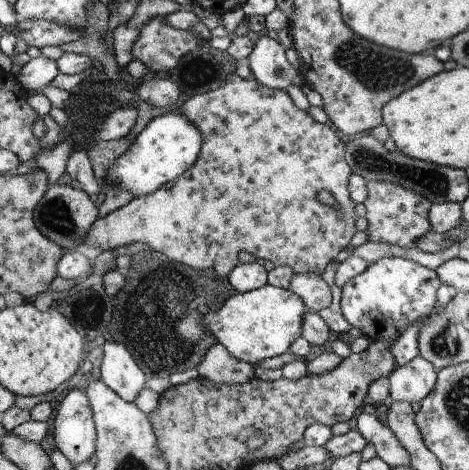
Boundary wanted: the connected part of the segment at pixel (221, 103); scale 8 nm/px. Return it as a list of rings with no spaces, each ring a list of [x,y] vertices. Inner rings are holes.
[[[236,73],[220,88],[200,94],[200,96],[194,96],[188,102],[183,103],[184,105],[181,105],[180,102],[180,108],[176,110],[176,113],[187,116],[203,134],[203,145],[196,164],[184,175],[180,175],[175,180],[176,184],[172,188],[156,189],[152,194],[136,197],[128,204],[109,212],[106,216],[98,217],[89,228],[82,243],[104,252],[104,250],[114,250],[118,246],[128,246],[133,242],[144,242],[144,244],[149,244],[153,251],[162,252],[168,258],[176,260],[176,262],[182,262],[182,264],[190,265],[198,270],[212,269],[220,277],[229,276],[229,272],[239,264],[238,254],[242,251],[248,252],[256,258],[262,258],[262,260],[270,260],[275,266],[289,266],[293,268],[296,275],[298,273],[322,275],[326,270],[326,266],[336,259],[336,256],[350,244],[352,236],[358,232],[356,230],[356,221],[359,217],[354,211],[356,203],[349,194],[349,178],[352,172],[345,159],[345,150],[347,148],[346,144],[336,135],[335,128],[331,124],[316,121],[308,111],[298,108],[286,91],[268,88],[260,84],[254,77],[244,79]],[[322,190],[328,190],[336,199],[337,204],[340,204],[342,214],[344,214],[342,218],[339,216],[338,209],[334,209],[330,205],[324,205],[318,200],[318,194]]]

